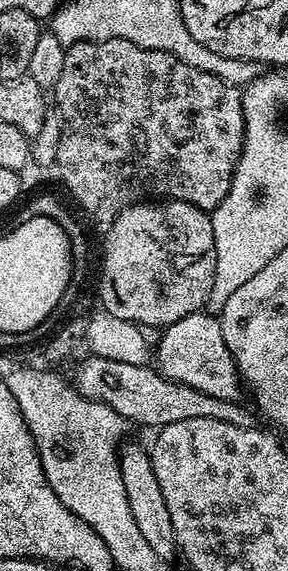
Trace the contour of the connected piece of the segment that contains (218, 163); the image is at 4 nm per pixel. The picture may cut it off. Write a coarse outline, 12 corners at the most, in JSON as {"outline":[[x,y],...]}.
{"outline":[[126,39],[64,51],[55,168],[103,223],[211,211],[242,93]]}

